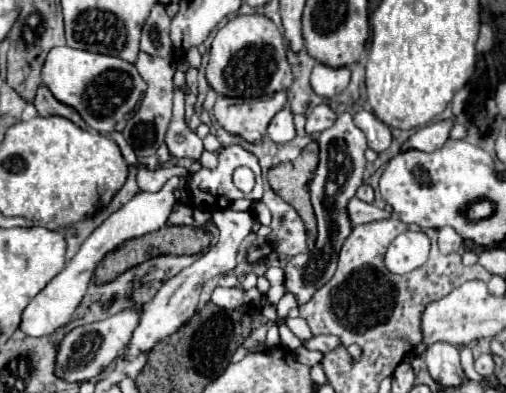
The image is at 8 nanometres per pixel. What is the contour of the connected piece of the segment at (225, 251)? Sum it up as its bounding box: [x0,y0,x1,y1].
[123,208,255,360]

